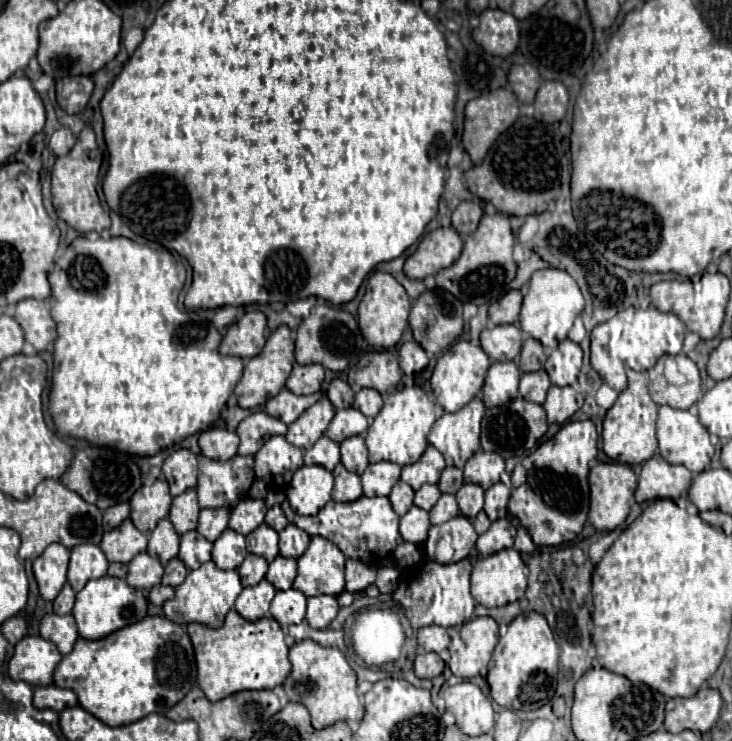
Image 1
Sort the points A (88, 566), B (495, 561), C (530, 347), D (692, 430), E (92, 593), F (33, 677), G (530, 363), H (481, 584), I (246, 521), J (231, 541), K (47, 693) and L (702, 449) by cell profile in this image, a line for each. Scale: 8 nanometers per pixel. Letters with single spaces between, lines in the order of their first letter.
A
B H
C G
D L
E
F
I
J
K

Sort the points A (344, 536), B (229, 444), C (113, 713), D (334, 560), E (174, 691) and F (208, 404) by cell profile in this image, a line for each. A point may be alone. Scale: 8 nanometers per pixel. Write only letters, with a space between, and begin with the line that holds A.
A
B
C E
D
F

